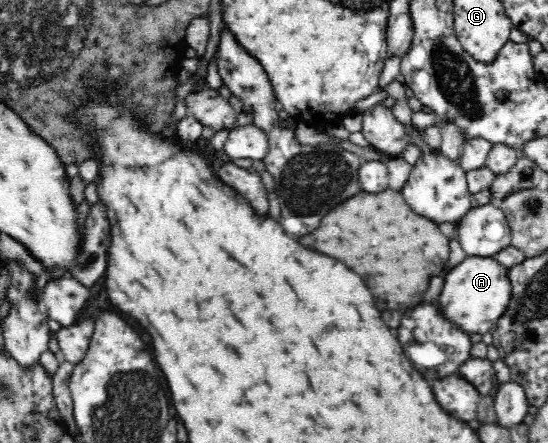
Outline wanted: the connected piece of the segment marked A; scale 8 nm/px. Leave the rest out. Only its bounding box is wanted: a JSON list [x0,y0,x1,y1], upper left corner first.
[439,257,513,334]

